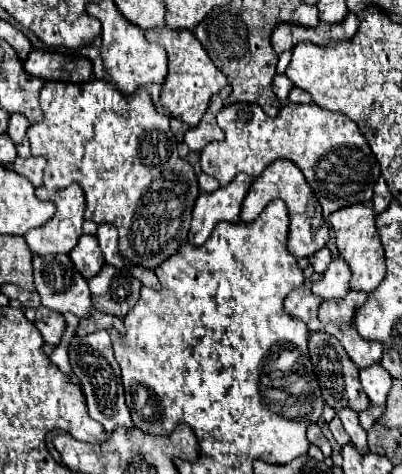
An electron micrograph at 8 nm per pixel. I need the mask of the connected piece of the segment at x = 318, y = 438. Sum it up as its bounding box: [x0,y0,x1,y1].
[308,424,332,458]

